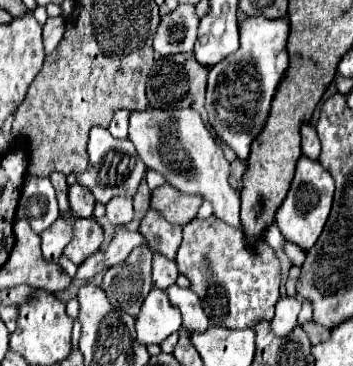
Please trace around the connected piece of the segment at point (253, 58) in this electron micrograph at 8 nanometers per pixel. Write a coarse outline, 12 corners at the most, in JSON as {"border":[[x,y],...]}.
{"border":[[246,17],[208,119],[246,161],[288,67],[288,19]]}

